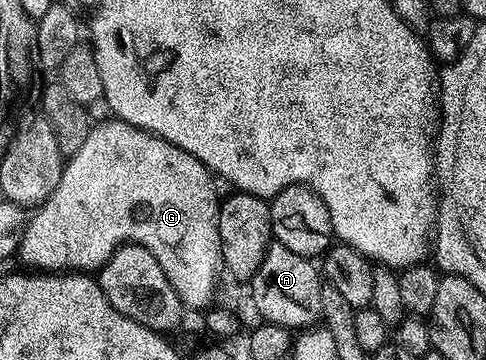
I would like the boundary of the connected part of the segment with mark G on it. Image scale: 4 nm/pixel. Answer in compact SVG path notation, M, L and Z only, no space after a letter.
M118 118L106 119L101 121L100 124L98 121L92 127L85 138L85 142L81 142L81 150L77 150L77 154L73 154L64 163L61 182L57 182L53 194L49 194L49 198L30 213L27 229L17 253L18 259L28 269L38 270L43 274L62 274L64 272L91 274L102 268L103 263L123 244L140 244L149 250L149 254L153 254L153 258L157 258L161 270L165 270L165 278L169 278L173 290L179 295L183 305L188 309L210 309L216 303L215 287L219 284L219 272L221 276L224 271L223 255L221 254L221 234L219 233L219 205L221 200L220 197L215 197L215 188L211 185L211 180L213 181L212 173L207 171L207 168L200 160L193 158L193 154L173 146L169 141L161 139L160 136L154 136L151 132L142 132L137 126Z

